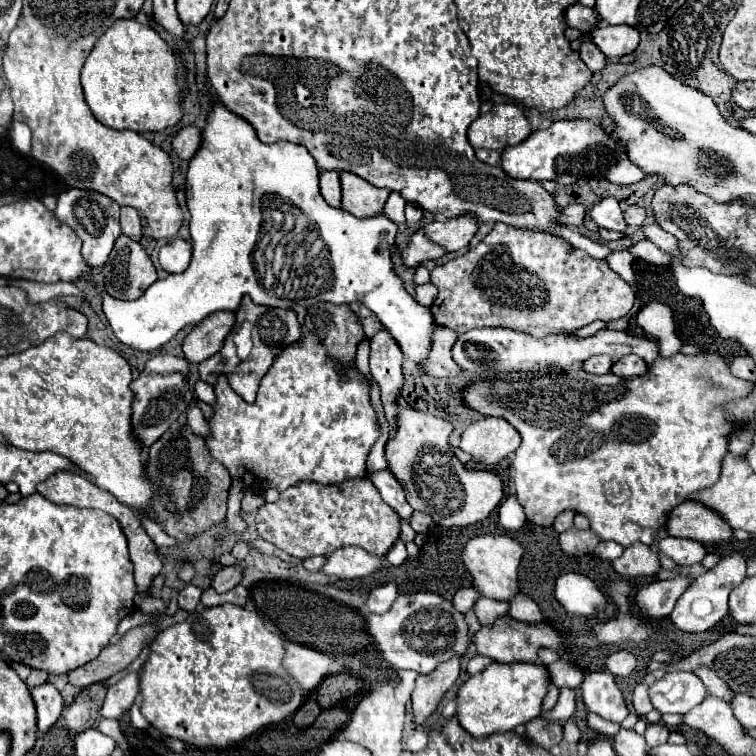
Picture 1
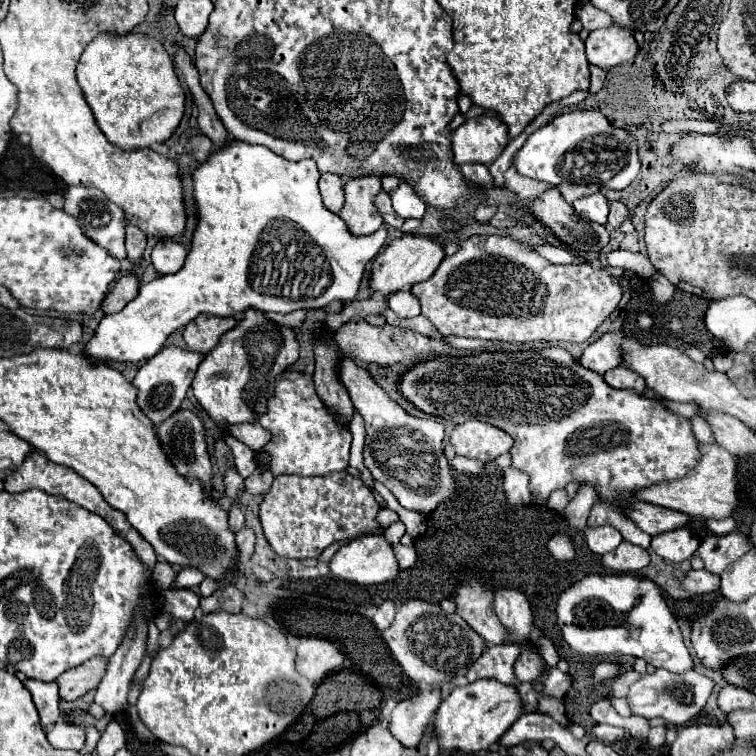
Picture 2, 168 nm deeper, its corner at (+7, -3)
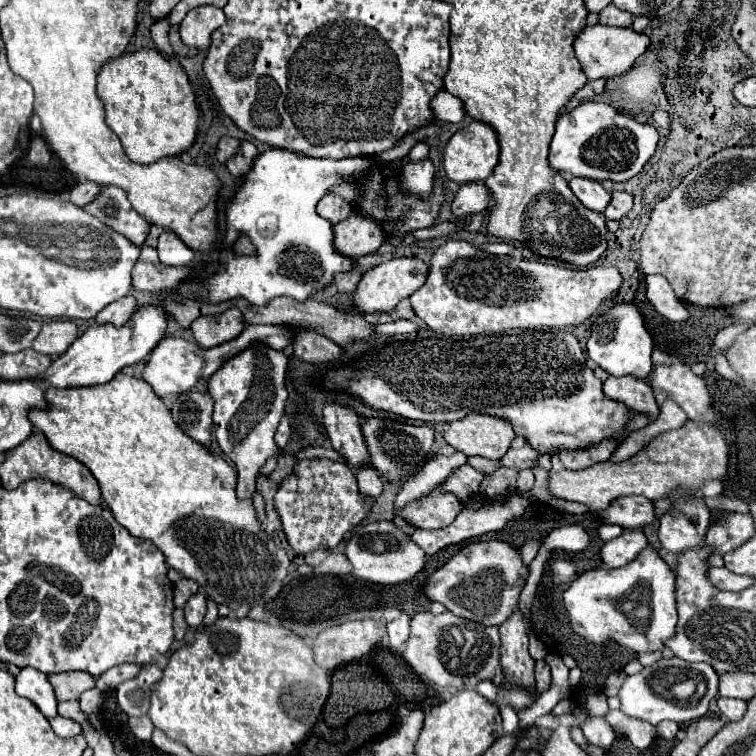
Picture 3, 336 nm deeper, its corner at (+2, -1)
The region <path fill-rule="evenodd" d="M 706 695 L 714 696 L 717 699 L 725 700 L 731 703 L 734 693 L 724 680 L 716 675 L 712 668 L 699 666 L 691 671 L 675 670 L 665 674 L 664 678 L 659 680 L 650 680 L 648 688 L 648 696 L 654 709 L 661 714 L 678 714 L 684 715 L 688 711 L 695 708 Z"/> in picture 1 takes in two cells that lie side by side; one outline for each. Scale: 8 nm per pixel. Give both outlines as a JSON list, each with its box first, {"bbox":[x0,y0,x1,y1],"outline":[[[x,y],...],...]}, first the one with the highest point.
[{"bbox":[691,665,734,703],"outline":[[[703,665],[692,669],[691,672],[705,684],[705,688],[708,689],[708,695],[731,703],[734,693],[732,693],[728,684],[724,683],[724,680],[716,675],[712,668],[707,668]]]},{"bbox":[648,670,708,715],"outline":[[[675,670],[659,680],[650,680],[648,696],[661,714],[684,715],[708,695],[708,689],[691,671]]]}]

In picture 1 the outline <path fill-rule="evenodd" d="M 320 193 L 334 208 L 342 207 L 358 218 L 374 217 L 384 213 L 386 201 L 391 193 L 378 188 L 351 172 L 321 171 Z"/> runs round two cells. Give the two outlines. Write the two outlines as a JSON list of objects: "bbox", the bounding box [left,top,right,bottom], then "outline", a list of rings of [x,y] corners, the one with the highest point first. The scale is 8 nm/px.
[{"bbox":[319,171,341,208],"outline":[[[321,171],[319,175],[320,193],[324,200],[334,208],[341,207],[340,173],[335,171]]]},{"bbox":[340,172,391,218],"outline":[[[340,172],[340,183],[342,210],[358,218],[374,217],[384,213],[391,191],[373,186],[351,172]]]}]

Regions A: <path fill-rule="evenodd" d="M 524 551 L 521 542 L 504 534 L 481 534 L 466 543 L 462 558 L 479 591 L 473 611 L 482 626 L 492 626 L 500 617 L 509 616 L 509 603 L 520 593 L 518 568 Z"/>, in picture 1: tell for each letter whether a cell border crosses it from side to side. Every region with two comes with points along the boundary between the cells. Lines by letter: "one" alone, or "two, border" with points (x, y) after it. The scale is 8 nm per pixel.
A: two, border (479, 595), (494, 599), (508, 603)

